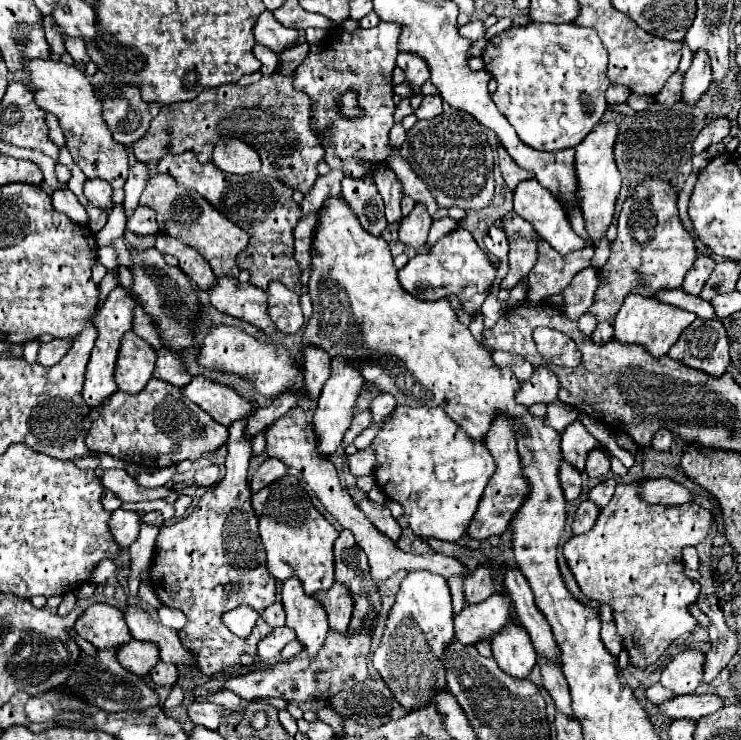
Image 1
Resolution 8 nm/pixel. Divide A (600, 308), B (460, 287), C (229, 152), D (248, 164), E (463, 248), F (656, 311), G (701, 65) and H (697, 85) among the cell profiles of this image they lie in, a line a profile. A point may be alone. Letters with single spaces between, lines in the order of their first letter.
A
B E
C D
F
G H

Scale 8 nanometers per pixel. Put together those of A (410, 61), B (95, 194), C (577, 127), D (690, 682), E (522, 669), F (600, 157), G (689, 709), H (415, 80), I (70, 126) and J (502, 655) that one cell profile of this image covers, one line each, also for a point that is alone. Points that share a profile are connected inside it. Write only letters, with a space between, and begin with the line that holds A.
A H
B
C
D
E J
F
G
I

